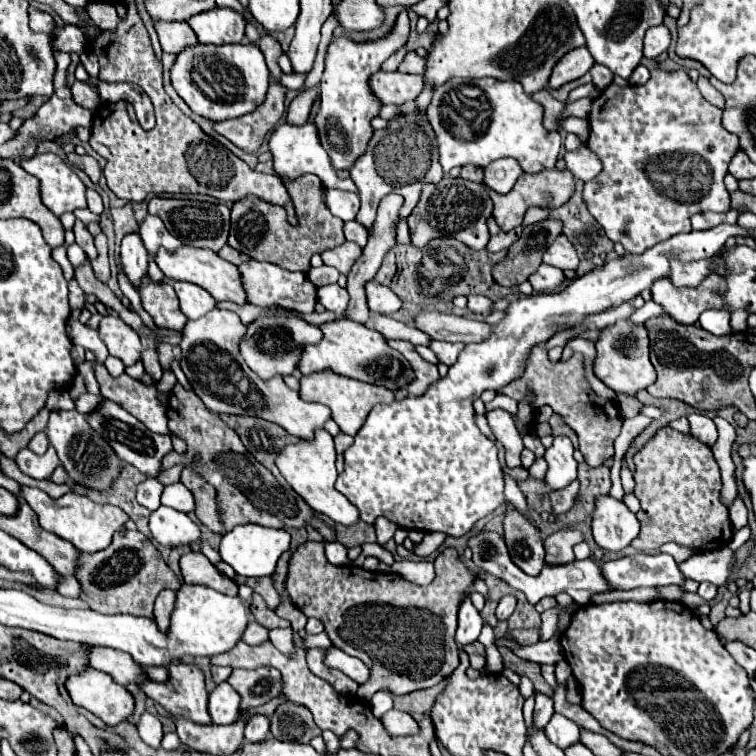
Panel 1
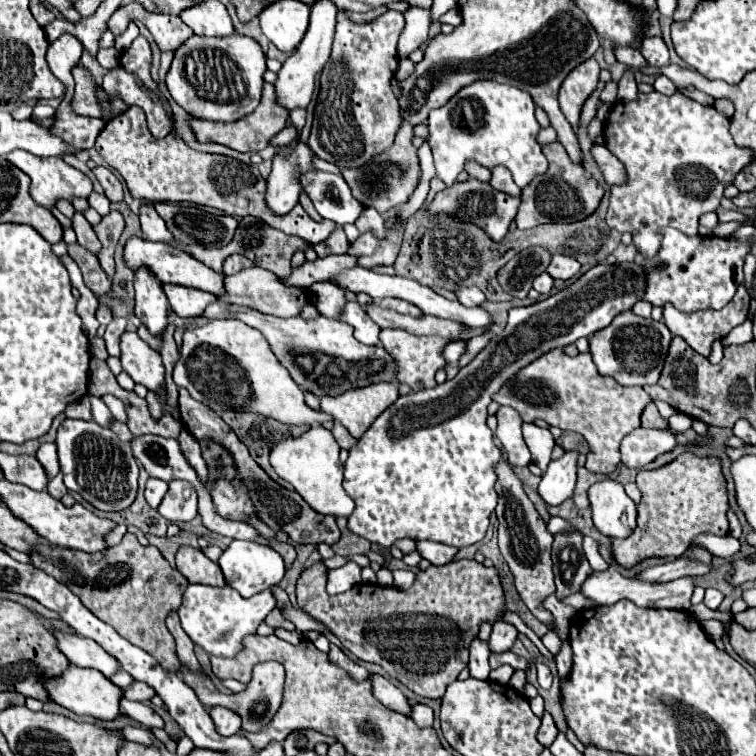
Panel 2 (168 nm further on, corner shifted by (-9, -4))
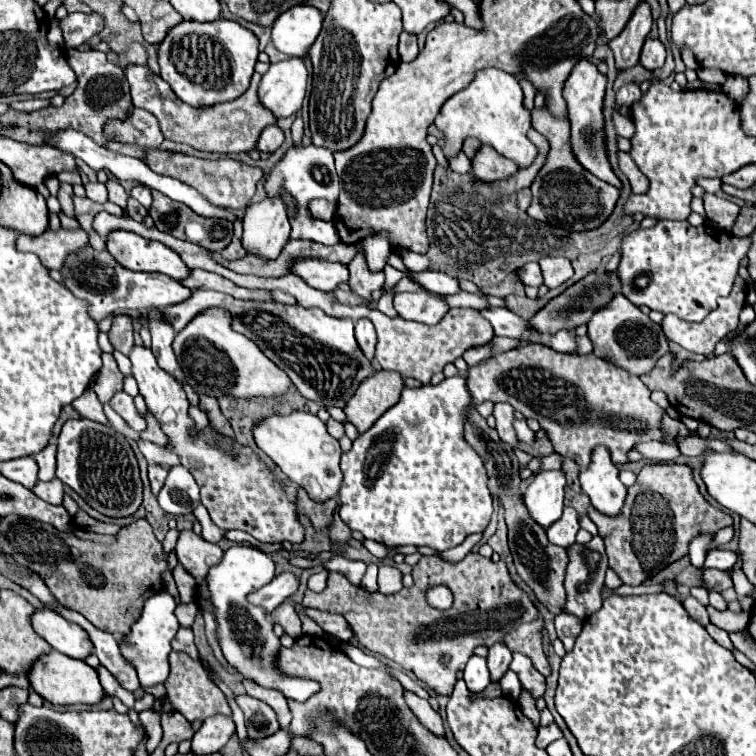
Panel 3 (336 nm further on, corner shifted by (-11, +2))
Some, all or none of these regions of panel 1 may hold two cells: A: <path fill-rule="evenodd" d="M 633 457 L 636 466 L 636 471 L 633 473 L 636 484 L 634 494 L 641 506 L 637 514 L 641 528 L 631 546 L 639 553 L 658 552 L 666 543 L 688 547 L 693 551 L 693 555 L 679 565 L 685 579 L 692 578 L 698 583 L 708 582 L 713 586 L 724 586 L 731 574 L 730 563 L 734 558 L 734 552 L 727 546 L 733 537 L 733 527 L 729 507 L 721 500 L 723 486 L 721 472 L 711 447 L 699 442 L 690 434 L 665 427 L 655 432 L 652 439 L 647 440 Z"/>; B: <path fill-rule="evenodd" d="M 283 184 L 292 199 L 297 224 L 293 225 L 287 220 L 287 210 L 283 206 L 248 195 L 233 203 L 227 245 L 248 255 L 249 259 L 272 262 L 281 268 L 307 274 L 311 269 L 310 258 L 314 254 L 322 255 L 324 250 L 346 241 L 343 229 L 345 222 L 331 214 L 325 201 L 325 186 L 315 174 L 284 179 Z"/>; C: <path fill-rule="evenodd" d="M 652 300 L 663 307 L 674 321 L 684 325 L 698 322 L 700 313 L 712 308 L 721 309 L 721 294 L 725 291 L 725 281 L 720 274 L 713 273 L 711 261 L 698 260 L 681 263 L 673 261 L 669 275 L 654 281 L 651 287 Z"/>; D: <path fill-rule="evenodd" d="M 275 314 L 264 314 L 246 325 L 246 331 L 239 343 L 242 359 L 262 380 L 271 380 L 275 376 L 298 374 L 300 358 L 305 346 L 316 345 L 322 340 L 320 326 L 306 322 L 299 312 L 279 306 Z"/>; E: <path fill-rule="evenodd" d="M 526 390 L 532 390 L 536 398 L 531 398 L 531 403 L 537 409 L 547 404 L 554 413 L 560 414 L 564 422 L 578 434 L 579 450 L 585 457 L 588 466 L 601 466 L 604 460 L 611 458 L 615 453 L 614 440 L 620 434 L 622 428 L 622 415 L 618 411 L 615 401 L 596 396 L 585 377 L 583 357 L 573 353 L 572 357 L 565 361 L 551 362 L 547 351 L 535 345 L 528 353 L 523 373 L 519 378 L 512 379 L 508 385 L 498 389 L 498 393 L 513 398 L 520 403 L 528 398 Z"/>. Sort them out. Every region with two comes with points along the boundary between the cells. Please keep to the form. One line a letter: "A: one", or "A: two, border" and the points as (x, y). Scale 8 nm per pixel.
A: two, border (726, 545), (715, 546), (693, 553)
B: one
C: two, border (712, 273), (709, 272), (696, 286), (677, 286), (668, 275)
D: one
E: one

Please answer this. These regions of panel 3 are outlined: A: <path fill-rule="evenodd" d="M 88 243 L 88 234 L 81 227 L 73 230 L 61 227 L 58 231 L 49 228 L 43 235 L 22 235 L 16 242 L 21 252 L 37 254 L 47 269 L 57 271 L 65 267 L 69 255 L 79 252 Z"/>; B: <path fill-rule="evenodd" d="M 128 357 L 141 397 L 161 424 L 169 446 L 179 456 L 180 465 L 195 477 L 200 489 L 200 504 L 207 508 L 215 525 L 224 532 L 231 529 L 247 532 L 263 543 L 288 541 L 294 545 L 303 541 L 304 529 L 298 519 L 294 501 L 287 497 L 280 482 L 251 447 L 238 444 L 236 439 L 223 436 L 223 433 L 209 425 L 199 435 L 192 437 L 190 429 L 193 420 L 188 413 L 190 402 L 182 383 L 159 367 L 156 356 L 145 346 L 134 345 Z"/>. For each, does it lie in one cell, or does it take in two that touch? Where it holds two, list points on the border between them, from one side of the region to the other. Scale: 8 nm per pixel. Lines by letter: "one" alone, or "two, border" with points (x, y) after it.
A: one
B: one

